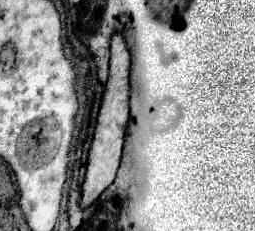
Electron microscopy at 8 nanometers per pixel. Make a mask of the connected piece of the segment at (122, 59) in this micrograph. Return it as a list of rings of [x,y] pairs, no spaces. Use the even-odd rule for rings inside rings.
[[[116,32],[112,36],[110,50],[112,50],[110,76],[108,76],[106,92],[104,92],[104,98],[102,98],[92,148],[90,148],[90,154],[88,154],[86,178],[84,178],[84,184],[82,184],[82,206],[90,206],[114,182],[116,170],[120,166],[122,144],[124,144],[128,120],[130,120],[130,50],[128,50],[128,44],[126,44],[122,32]]]

